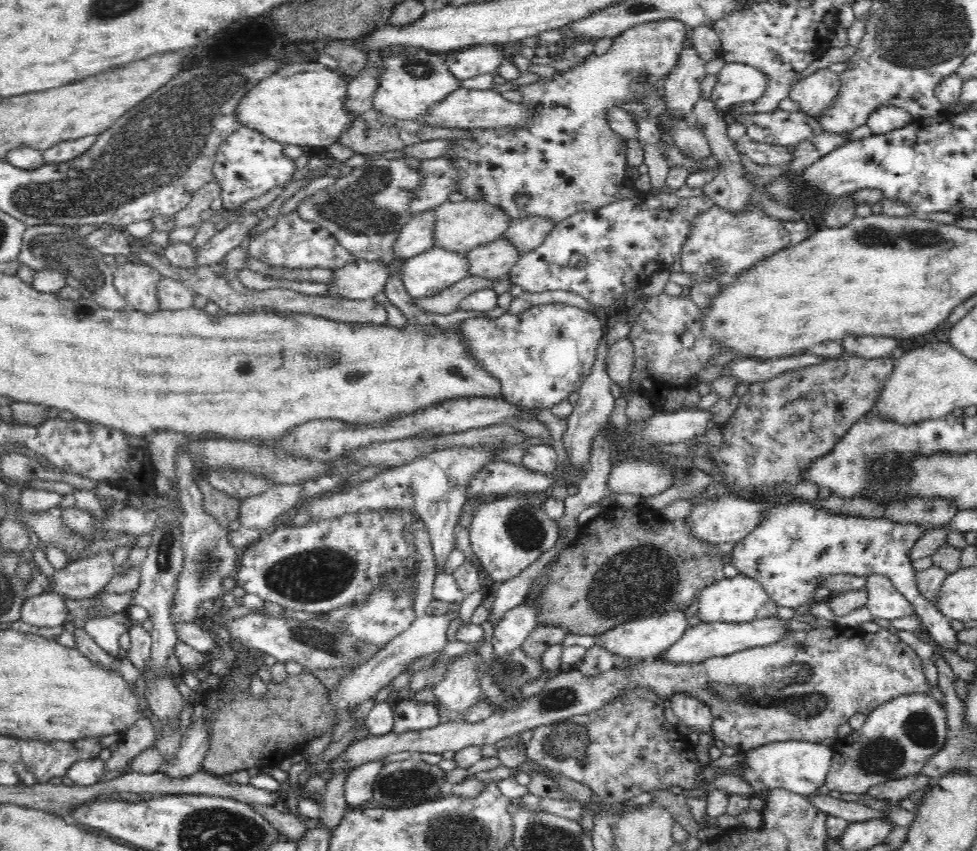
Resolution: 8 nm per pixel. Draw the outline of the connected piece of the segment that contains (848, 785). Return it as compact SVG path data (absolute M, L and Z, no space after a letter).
M929 693L902 695L886 704L881 704L867 715L862 729L852 732L847 738L832 746L832 764L825 778L829 790L864 794L870 787L882 784L887 779L899 779L921 772L926 760L946 745L949 732L947 712L942 703Z

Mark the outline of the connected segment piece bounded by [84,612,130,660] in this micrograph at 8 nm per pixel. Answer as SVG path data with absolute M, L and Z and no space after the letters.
M122 612L114 613L109 617L95 615L87 619L84 630L102 650L105 650L112 658L120 660L118 639L128 631L126 623L129 621Z

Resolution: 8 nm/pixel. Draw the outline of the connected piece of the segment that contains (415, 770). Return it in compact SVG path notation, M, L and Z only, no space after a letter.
M413 755L409 759L389 762L382 766L382 770L374 782L373 799L382 808L406 808L438 798L447 790L447 787L444 770L440 769L438 765L428 764L417 755Z

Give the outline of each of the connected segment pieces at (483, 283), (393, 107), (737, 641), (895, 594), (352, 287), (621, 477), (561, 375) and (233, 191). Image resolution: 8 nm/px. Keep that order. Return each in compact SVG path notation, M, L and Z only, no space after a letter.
M470 275L460 282L452 284L450 288L442 289L442 292L438 292L434 296L416 298L414 303L424 312L447 315L457 311L459 302L470 293L484 290L484 288L492 289L494 284L496 284L495 280Z
M404 47L388 49L378 54L382 61L378 88L374 92L373 109L400 120L418 121L435 108L446 95L460 88L460 81L446 65L445 54L424 49Z
M777 615L756 618L750 622L707 623L702 621L695 626L689 626L680 640L662 651L657 658L672 664L700 664L702 660L708 660L713 656L728 656L746 648L768 646L783 639L783 636L790 631L780 622L781 619Z
M870 574L866 577L866 590L869 593L866 606L873 617L894 620L916 614L914 605L896 590L887 576Z
M396 255L392 262L391 265L386 265L382 261L355 259L344 268L334 270L335 275L331 280L328 295L337 299L374 299L378 292L384 291L386 280L392 270L397 270L400 275L402 274L405 260Z
M617 462L611 471L609 493L631 494L639 497L654 497L671 488L674 472L670 466L658 462Z
M549 303L531 306L517 315L504 313L492 319L486 316L469 318L457 325L457 332L461 332L469 354L499 380L504 400L526 409L541 409L561 403L571 392L579 390L582 380L593 367L605 322L606 317L600 312L564 303Z
M241 126L222 142L215 154L213 178L221 188L223 208L234 210L254 198L264 196L276 186L284 186L299 178L296 162L284 154L284 148L282 143L246 126Z

